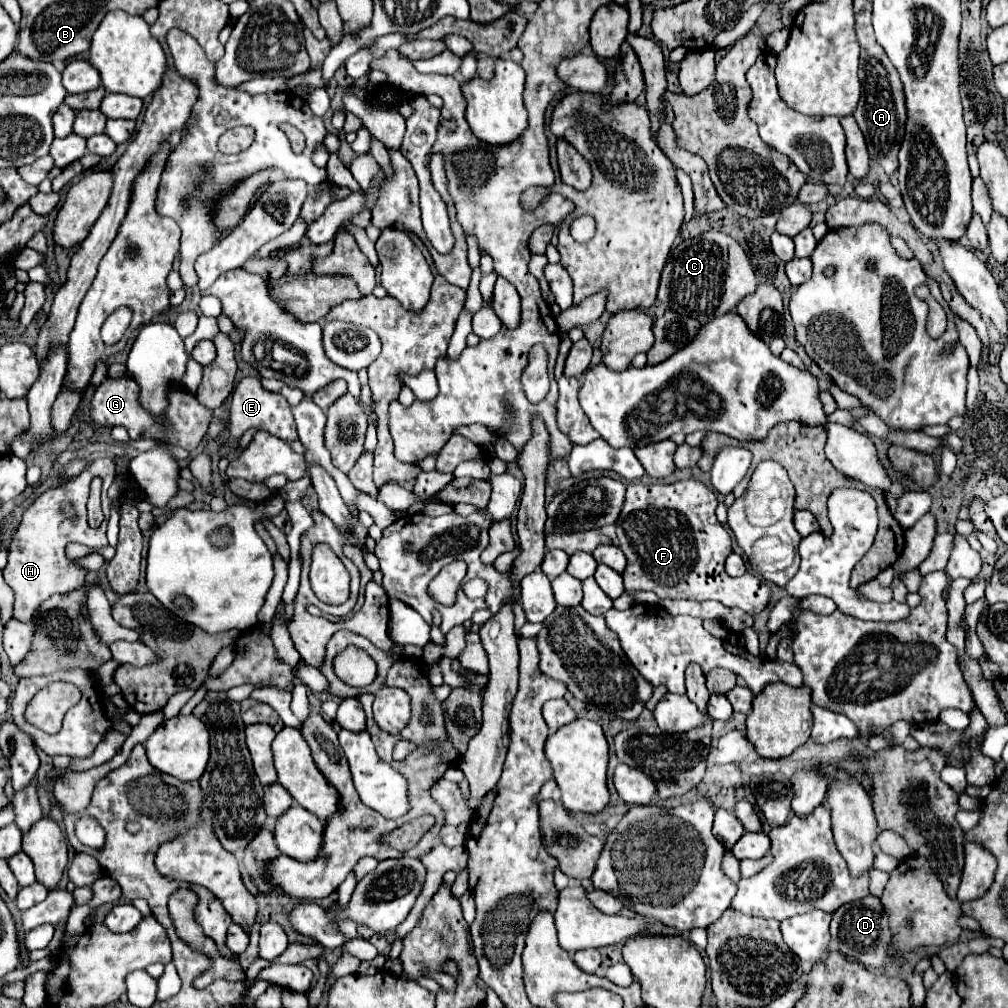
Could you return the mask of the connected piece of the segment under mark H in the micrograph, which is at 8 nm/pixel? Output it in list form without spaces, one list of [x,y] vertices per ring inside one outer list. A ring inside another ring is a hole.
[[[113,459],[107,461],[93,461],[91,467],[87,467],[75,481],[69,481],[67,485],[59,485],[55,489],[49,489],[41,493],[33,505],[23,513],[23,519],[15,531],[11,545],[9,545],[9,563],[3,569],[5,581],[15,591],[15,619],[19,621],[33,621],[33,615],[37,613],[39,605],[47,601],[51,595],[69,593],[75,589],[81,589],[85,585],[87,571],[83,567],[75,565],[75,559],[69,559],[65,555],[65,547],[69,543],[83,543],[91,549],[105,547],[107,545],[107,523],[110,517],[111,501],[107,497],[107,489],[115,479],[115,463]],[[99,475],[103,479],[101,490],[101,507],[104,513],[104,521],[99,529],[91,529],[87,525],[87,497],[89,497],[89,483],[91,479]],[[71,505],[75,511],[75,519],[69,519],[63,515],[61,507]]]

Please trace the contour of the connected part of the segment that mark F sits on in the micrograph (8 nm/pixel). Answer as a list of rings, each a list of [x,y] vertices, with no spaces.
[[[687,479],[677,483],[631,483],[627,487],[627,501],[619,515],[617,525],[617,545],[627,557],[627,569],[623,573],[627,591],[653,591],[659,599],[715,599],[727,607],[739,607],[745,613],[757,615],[769,603],[771,589],[759,577],[745,573],[743,577],[729,577],[725,573],[725,557],[731,553],[731,535],[715,517],[717,497],[701,481]]]

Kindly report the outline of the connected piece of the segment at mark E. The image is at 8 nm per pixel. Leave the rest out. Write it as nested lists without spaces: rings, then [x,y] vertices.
[[[245,377],[237,383],[233,395],[231,395],[231,415],[229,415],[229,431],[231,439],[239,439],[247,429],[263,429],[269,431],[285,441],[297,441],[297,429],[295,429],[295,419],[291,413],[291,405],[279,395],[265,391],[259,383],[257,377]]]

